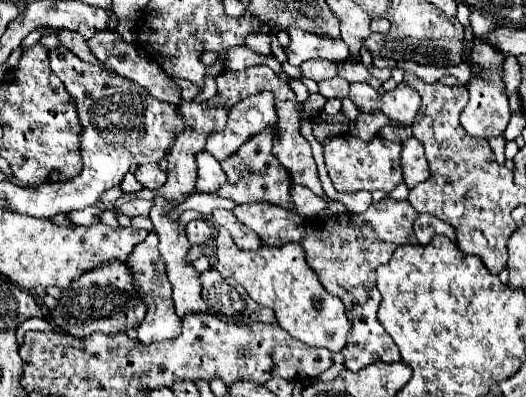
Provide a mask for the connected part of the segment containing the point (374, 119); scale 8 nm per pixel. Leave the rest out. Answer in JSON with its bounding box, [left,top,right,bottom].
[349,113,393,141]

